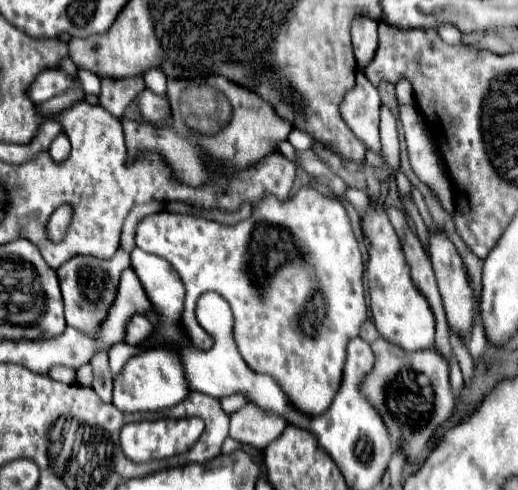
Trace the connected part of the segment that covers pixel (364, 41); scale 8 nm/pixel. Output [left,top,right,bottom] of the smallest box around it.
[352,17,378,71]

